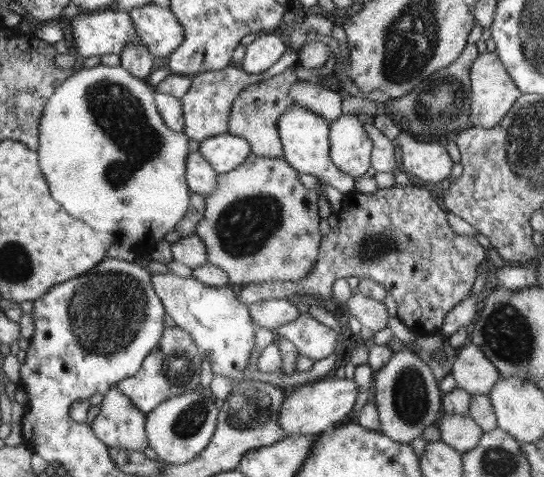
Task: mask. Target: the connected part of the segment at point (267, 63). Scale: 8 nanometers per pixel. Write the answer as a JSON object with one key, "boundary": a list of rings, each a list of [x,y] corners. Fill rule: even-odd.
{"boundary":[[[262,32],[259,37],[246,46],[245,58],[241,68],[249,74],[259,74],[269,70],[287,50],[281,35]]]}

